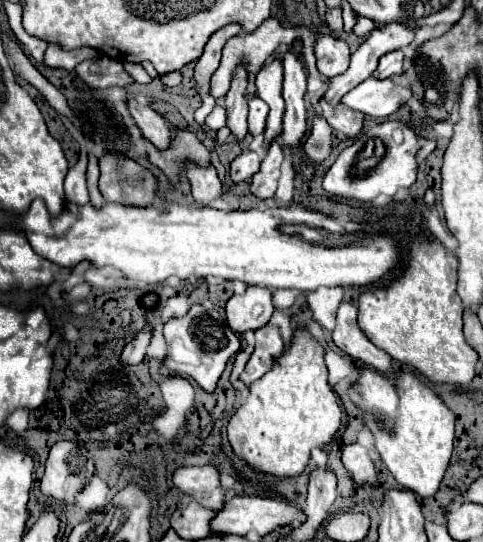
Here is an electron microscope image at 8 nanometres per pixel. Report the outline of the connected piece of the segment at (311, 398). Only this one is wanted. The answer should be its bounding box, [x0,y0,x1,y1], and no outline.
[228,327,342,477]

